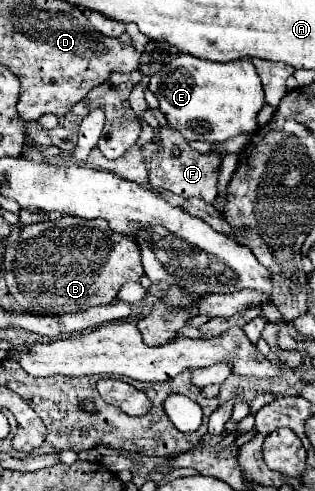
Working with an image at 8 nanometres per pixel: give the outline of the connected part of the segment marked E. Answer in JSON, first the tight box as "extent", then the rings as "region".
{"extent":[149,54,265,142],"region":[[[179,54],[171,64],[151,76],[149,88],[159,98],[159,110],[169,126],[179,130],[187,140],[223,142],[239,134],[253,134],[259,128],[257,112],[265,104],[259,74],[249,60],[221,64]]]}

